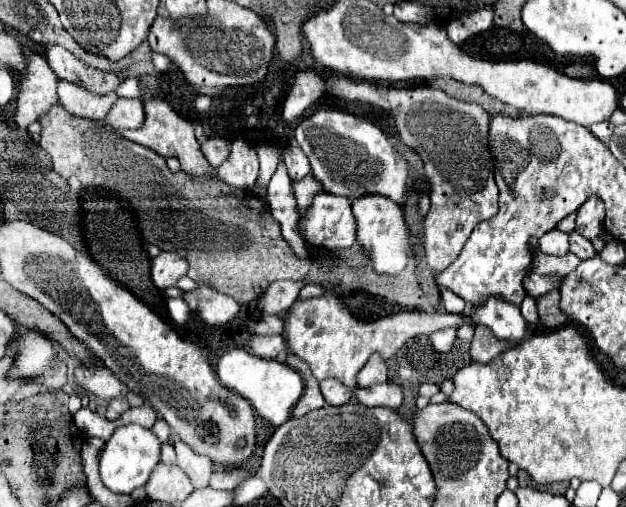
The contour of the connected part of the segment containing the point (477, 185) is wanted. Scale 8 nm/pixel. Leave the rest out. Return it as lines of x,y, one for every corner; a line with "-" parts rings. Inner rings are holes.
331,77
327,91
339,99
363,101
389,111
395,117
399,135
407,147
419,153
431,183
431,209
425,215
423,247
433,273
449,267
477,223
499,213
499,191
493,179
493,157
489,153
487,131
489,113
477,103
465,103
433,87
395,89
359,83
347,77
-
425,91
425,93
411,93

